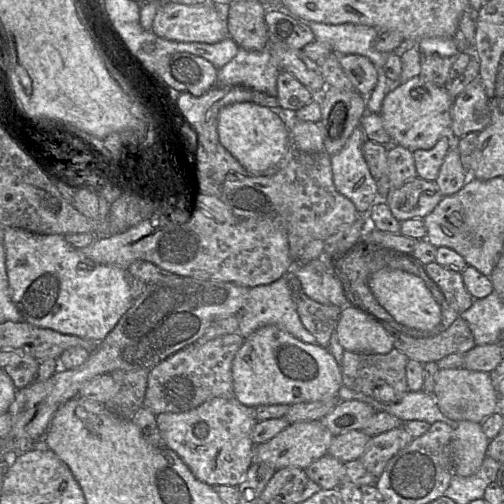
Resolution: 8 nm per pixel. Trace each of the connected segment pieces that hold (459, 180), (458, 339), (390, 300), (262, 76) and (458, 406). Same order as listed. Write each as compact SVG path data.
M452 147L441 165L436 183L443 196L458 192L470 179L469 173L464 169L459 152Z
M460 315L446 331L425 338L403 334L386 322L382 325L394 338L395 349L405 354L409 360L423 365L437 362L450 354L464 355L476 346L467 321Z
M384 267L369 277L369 288L378 303L399 323L425 332L434 332L441 322L441 306L418 275Z
M269 48L262 51L239 49L236 56L218 70L215 87L244 85L271 97L277 96L280 68Z
M465 368L439 370L433 396L440 412L448 419L475 423L481 423L491 414L497 412L497 403L500 397L492 384L489 373Z

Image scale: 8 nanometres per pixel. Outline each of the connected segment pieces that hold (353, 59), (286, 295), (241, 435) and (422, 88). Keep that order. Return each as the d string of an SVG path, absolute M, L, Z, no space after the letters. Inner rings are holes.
M356 54L342 55L339 62L355 90L367 97L377 83L377 70L373 63L367 57Z
M285 275L273 283L259 285L249 289L244 306L241 309L237 332L242 337L247 338L260 327L267 325L278 326L305 343L316 343L314 336L305 328L299 318L296 304L292 298L292 293Z
M213 398L200 406L183 413L161 413L156 417L165 446L176 453L190 468L194 476L212 487L219 485L238 486L254 463L254 443L251 431L258 422L255 408L244 406L232 398Z
M418 75L400 84L385 96L380 116L393 145L400 145L412 152L419 149L428 150L435 146L441 136L449 133L453 103L454 99L445 86L428 83ZM414 90L419 91L420 97L413 97Z

